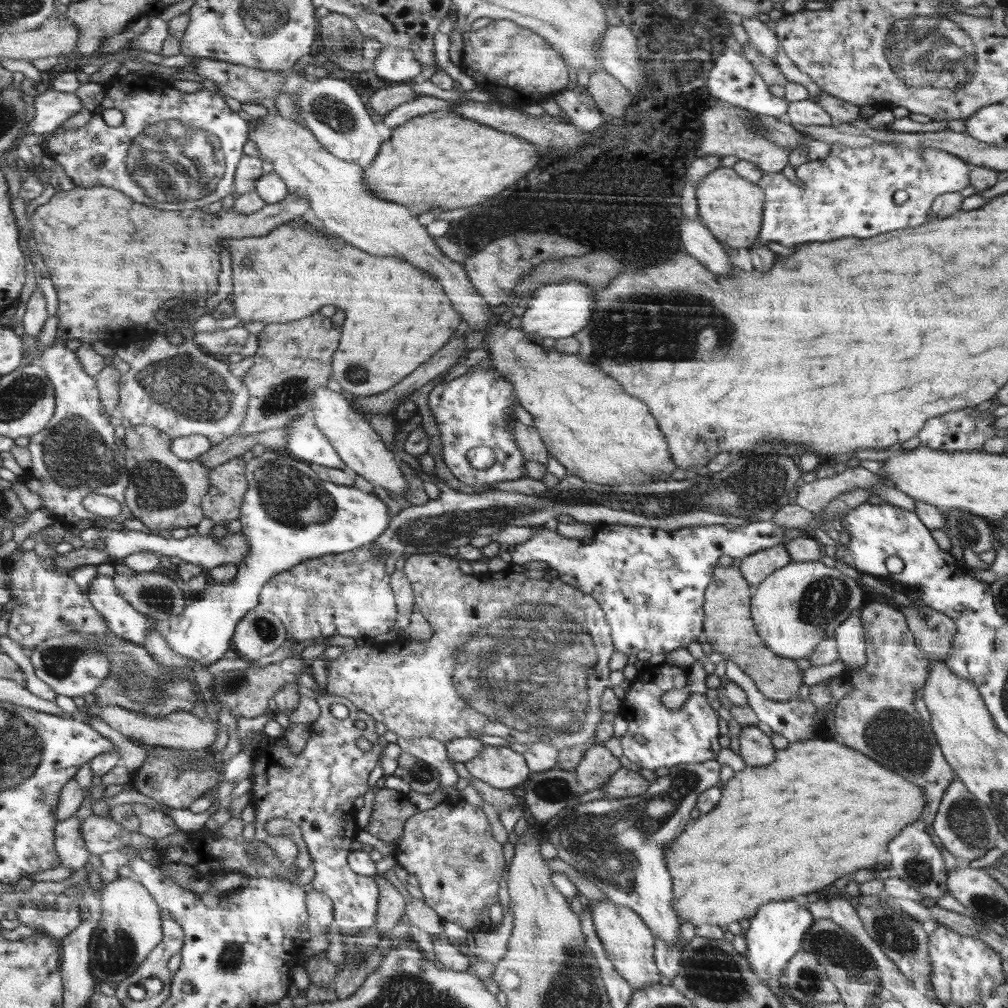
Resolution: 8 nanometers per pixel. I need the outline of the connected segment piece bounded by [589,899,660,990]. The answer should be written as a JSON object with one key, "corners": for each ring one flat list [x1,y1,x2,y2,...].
{"corners":[[610,899,589,903,589,905,592,907,593,923,598,938,608,959,614,965,614,969,622,975,622,978,625,978,634,990,660,982,658,980,660,976,654,964,654,942,656,940,640,915,628,905,619,905]]}

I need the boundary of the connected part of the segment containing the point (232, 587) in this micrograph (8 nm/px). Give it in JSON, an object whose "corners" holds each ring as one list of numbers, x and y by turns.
{"corners":[[267,449,260,456,253,457,247,462,247,480,248,494,243,506,241,526,242,534,248,538,248,557,244,559,244,563,240,564,237,578,232,583,215,583,207,586,201,597,190,601,184,614,170,618,170,620,159,620,156,624,150,624,149,616,140,612,126,597,122,596,114,577,100,574,92,582,89,595,92,603,108,619,110,629,114,633,128,640,146,644,148,631,156,627,170,641,172,649,194,659,196,664,204,664,208,667,218,662,234,646,235,634,240,622,248,616,248,611,258,604,258,594,262,586,272,580,272,576,286,572,304,560,364,547,374,542,388,527,388,510,376,498,374,492,364,492,355,486,344,486,322,480,318,484,318,480,314,480,313,466,296,459,287,452]]}

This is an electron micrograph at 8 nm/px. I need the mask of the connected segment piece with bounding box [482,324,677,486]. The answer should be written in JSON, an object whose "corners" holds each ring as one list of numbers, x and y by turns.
{"corners":[[497,324,492,327,492,332,488,334,487,339,482,342,486,343,486,348,490,352,491,364,504,375,508,377,508,381,514,385,516,397,522,401,522,405,526,409,526,412,530,412,533,416,534,426,538,429,543,443,546,445,547,451,554,460,558,460,560,464,566,469,567,474,573,475,576,478,582,478,588,483,596,483,606,485,621,485,621,484,652,484,652,482,660,482,670,480,670,474,676,469,674,458,670,458,670,452,668,452,668,446,666,446,666,440,662,436,662,432,658,430,656,426,656,420,650,416,648,408,644,402,640,402,638,398,632,398,628,396,620,384,616,380,612,380,610,376,606,376,604,372,596,370,596,366,592,364,586,364,582,358,577,354,567,354,556,350,555,347,551,349,544,349,541,345,538,345,533,340,526,338,526,336,520,332,519,329,508,328,506,324]]}

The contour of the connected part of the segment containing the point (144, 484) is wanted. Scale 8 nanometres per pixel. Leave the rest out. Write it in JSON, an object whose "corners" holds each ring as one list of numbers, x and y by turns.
{"corners":[[134,425,126,430,124,440,127,445,127,468,131,473,131,485,127,490,128,506,132,508,133,518,141,520,150,529,174,530,174,528,194,528,206,520,204,497,211,490,212,471,197,460,184,460,174,450,174,438,154,426]]}

